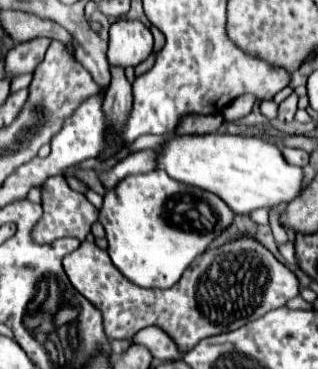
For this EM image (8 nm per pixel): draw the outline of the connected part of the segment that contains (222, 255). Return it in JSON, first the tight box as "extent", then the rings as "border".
{"extent":[64,238,298,352],"border":[[[252,238],[206,250],[168,290],[146,290],[132,284],[118,272],[108,252],[90,242],[82,242],[78,250],[64,256],[64,270],[72,286],[102,312],[108,338],[132,338],[146,326],[158,326],[174,338],[180,352],[188,352],[208,336],[236,330],[298,296],[294,272]]]}

